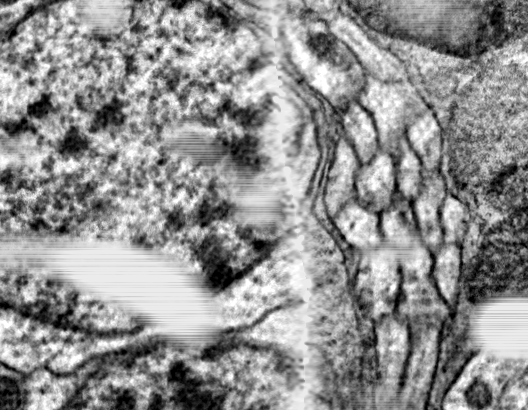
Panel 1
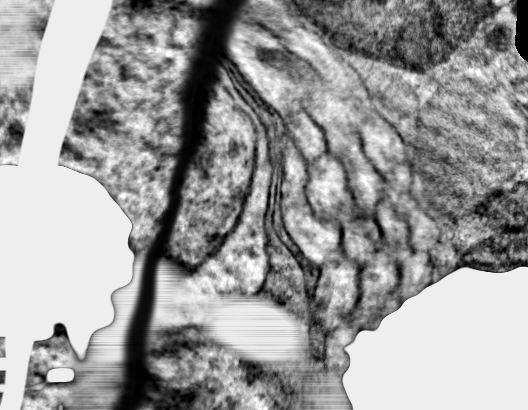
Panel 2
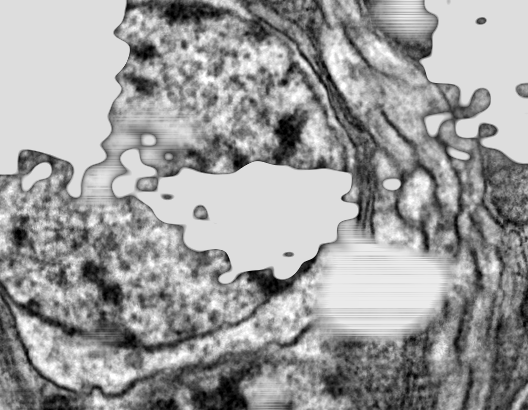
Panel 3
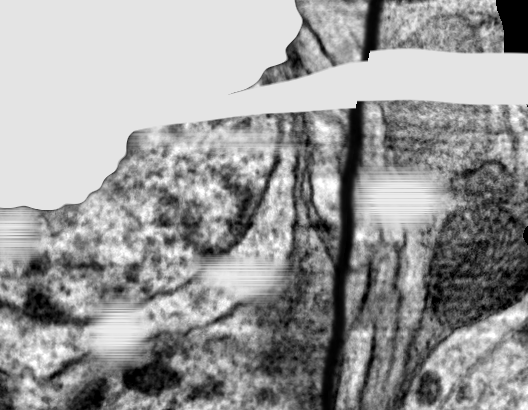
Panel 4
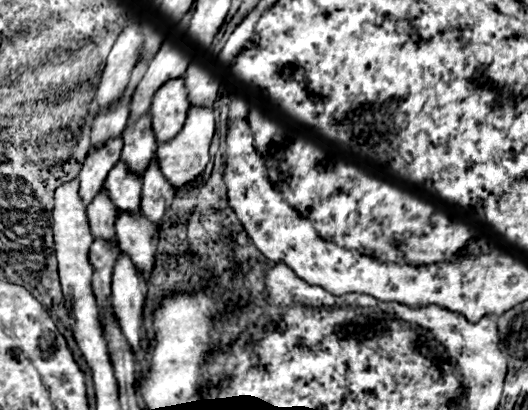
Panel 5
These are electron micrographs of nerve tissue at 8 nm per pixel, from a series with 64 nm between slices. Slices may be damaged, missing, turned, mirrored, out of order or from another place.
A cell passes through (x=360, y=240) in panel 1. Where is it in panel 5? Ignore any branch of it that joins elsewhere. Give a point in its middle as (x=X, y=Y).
(x=182, y=159)

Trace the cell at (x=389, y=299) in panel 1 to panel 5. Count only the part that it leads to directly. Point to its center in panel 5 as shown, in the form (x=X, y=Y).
(x=157, y=195)

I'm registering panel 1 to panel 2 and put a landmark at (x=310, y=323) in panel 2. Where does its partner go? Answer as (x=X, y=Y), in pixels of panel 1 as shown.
(x=356, y=308)

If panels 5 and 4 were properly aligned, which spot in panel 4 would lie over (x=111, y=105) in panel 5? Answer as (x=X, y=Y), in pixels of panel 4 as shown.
(x=370, y=140)

